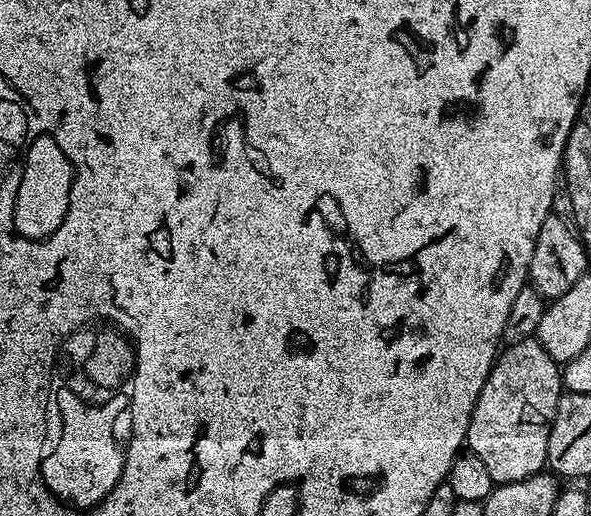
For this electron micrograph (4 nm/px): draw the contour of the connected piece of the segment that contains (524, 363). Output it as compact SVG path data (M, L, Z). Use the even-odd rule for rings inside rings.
M535 339L513 341L507 348L497 356L490 375L478 395L478 403L474 403L466 442L470 452L478 455L478 459L482 459L483 465L488 468L490 479L496 485L532 477L547 466L550 427L562 392L561 366L554 359L550 359L550 355L546 355L539 341Z

